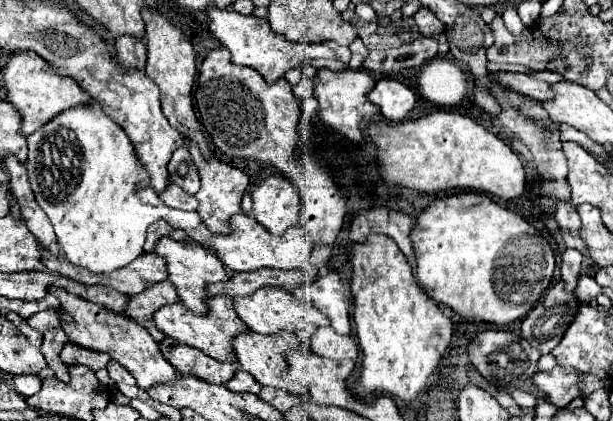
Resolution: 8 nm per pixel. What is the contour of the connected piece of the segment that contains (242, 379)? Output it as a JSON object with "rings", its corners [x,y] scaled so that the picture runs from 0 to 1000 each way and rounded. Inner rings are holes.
{"rings":[[[388,876],[385,886],[382,886],[382,895],[375,900],[375,905],[369,905],[365,910],[372,924],[378,924],[382,933],[414,933],[414,938],[421,938],[424,933],[424,910],[421,905],[414,905],[414,895],[408,891],[408,886],[401,886],[401,881],[395,881],[395,876]]]}

